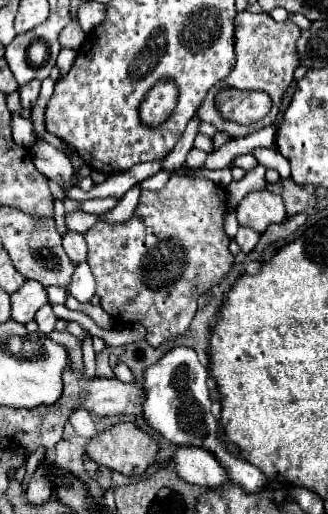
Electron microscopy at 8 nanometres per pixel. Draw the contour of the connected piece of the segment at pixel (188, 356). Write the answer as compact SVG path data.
M175 347L167 351L157 363L149 365L143 371L143 391L143 419L151 429L175 445L207 447L207 451L211 451L225 467L229 479L233 483L239 483L239 487L245 491L259 491L259 487L267 485L267 477L257 467L241 457L235 457L229 447L223 445L223 439L219 443L219 427L211 409L213 401L207 397L207 367L199 361L197 353L191 347Z

